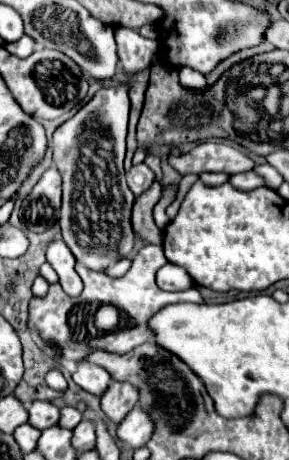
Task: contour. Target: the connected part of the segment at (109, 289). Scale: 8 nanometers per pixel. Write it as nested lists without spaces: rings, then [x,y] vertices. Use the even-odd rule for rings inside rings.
[[[146,245],[140,249],[132,261],[130,271],[124,277],[110,277],[106,273],[92,271],[84,265],[76,265],[76,271],[80,279],[84,279],[84,291],[78,297],[68,297],[58,283],[52,283],[48,293],[44,297],[32,297],[30,299],[30,321],[38,327],[40,339],[42,341],[54,341],[60,345],[60,357],[62,359],[72,359],[80,361],[84,359],[90,351],[110,351],[110,353],[128,353],[134,347],[146,343],[152,339],[152,331],[148,329],[148,319],[158,313],[162,307],[170,303],[204,303],[198,287],[190,287],[180,293],[168,293],[162,291],[154,277],[158,267],[150,267],[146,271],[146,253],[158,253],[162,251],[162,245]],[[100,305],[114,305],[120,311],[120,321],[118,327],[110,333],[98,331],[94,325],[94,313],[98,311]]]

